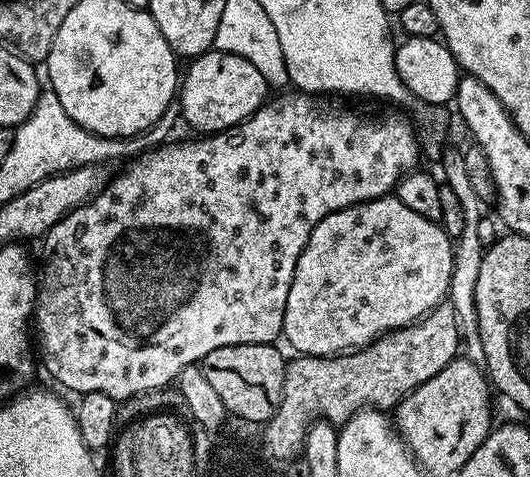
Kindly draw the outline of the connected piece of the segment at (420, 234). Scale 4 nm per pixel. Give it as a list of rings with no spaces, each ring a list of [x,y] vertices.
[[[396,196],[374,198],[372,202],[359,202],[356,206],[333,212],[329,216],[325,216],[313,228],[313,232],[297,260],[297,268],[293,272],[293,284],[289,284],[289,300],[285,300],[282,337],[287,338],[288,344],[295,349],[295,352],[313,358],[330,358],[333,354],[345,354],[352,350],[358,350],[360,346],[367,346],[375,339],[380,338],[382,334],[388,334],[391,330],[400,330],[403,326],[412,326],[420,318],[424,318],[429,311],[444,305],[451,293],[454,263],[453,240],[445,233],[442,225],[438,221],[431,221],[425,216],[413,212]]]

